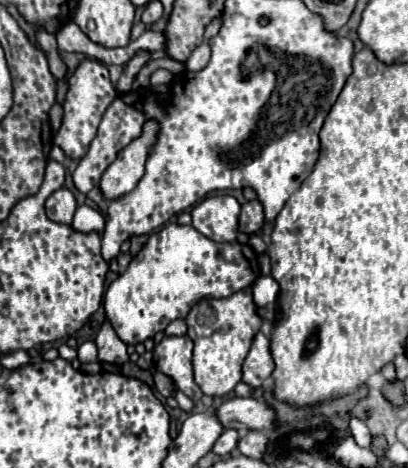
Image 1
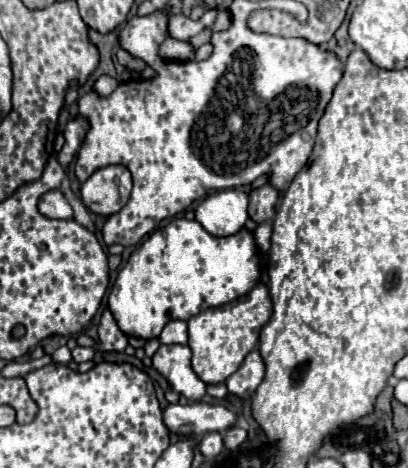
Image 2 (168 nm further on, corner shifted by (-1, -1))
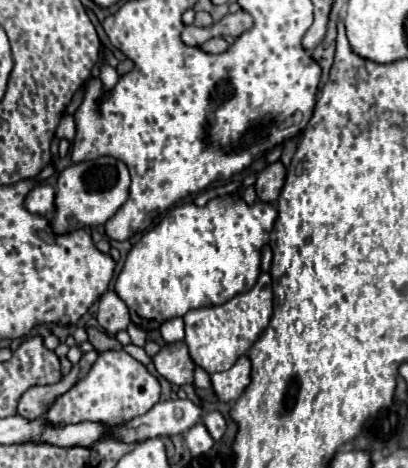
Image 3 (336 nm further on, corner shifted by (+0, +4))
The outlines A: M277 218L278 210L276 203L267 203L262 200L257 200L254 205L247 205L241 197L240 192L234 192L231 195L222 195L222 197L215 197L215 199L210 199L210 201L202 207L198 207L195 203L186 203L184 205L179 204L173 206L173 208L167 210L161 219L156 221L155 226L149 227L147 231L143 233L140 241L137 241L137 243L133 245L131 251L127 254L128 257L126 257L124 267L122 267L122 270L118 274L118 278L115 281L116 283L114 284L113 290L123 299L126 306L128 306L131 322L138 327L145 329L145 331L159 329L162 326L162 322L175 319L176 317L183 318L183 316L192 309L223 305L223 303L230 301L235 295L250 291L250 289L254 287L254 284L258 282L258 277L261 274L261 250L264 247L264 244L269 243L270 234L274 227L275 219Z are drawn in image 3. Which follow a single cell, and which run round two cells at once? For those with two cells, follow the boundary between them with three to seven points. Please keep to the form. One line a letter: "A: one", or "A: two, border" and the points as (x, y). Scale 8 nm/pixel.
A: one

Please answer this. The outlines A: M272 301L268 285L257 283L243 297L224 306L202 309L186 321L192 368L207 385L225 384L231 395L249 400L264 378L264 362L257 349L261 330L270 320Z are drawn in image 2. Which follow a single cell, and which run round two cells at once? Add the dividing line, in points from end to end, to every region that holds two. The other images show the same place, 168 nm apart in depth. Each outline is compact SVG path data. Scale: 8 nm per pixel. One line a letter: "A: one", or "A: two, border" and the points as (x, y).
A: two, border (256, 348), (242, 360), (240, 366), (224, 383)

